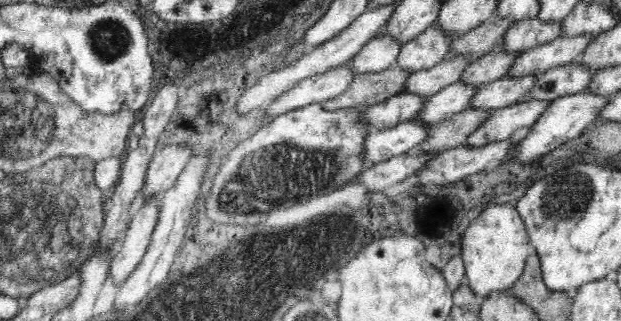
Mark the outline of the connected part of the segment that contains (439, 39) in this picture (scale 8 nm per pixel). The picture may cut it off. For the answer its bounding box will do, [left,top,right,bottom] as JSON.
[396,19,455,74]

